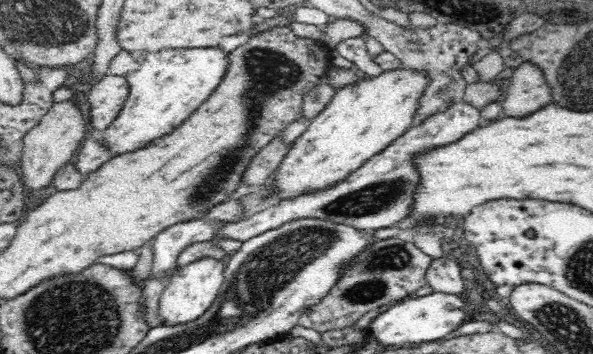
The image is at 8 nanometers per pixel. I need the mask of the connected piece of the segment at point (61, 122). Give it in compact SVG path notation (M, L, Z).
M74 100L54 103L40 122L26 133L25 150L20 166L22 182L33 193L39 193L52 184L54 176L64 164L70 163L72 155L78 150L80 142L86 138L88 120L82 118L82 110Z

